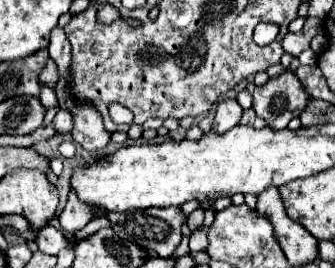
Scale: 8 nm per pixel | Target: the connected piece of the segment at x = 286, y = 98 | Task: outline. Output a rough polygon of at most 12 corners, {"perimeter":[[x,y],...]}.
{"perimeter":[[290,70],[258,86],[254,112],[286,128],[312,98]]}

